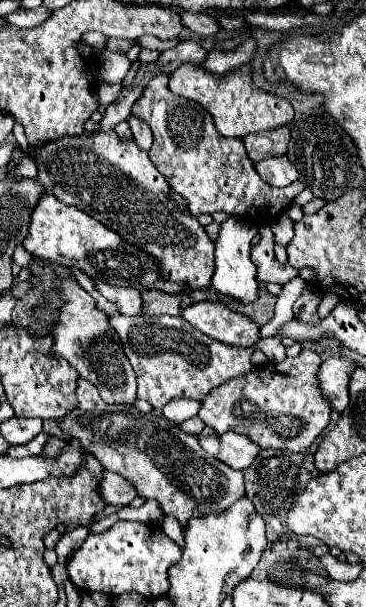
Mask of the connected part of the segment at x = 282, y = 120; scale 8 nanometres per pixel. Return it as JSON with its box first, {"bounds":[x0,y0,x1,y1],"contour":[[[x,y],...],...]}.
{"bounds":[168,65,294,137],"contour":[[[180,65],[180,69],[170,73],[168,87],[174,95],[198,101],[214,117],[214,125],[224,137],[246,137],[250,133],[278,129],[290,125],[294,117],[294,109],[286,99],[252,85],[250,67],[246,65],[226,75],[208,73],[200,65]]]}

